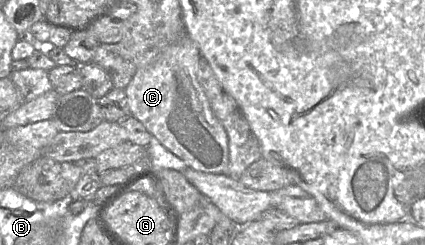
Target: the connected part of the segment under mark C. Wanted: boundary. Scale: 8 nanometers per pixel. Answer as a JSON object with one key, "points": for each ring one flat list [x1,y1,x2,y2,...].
{"points":[[186,35,172,44,152,64,136,70,126,86,131,115,137,118,166,149,194,170,226,174,229,142,226,130,214,115,197,78,198,46]]}

